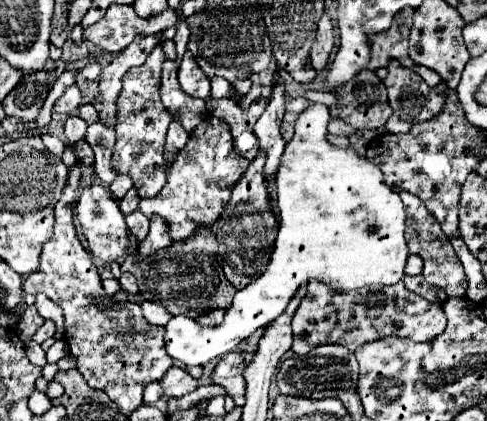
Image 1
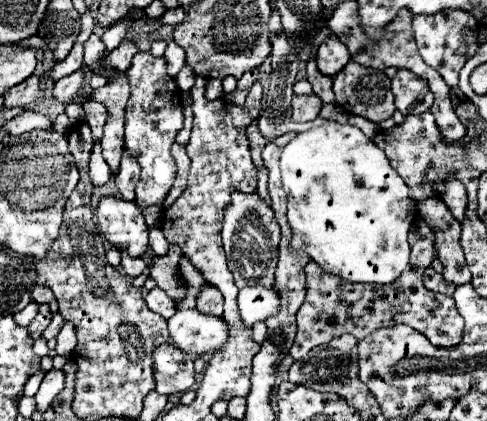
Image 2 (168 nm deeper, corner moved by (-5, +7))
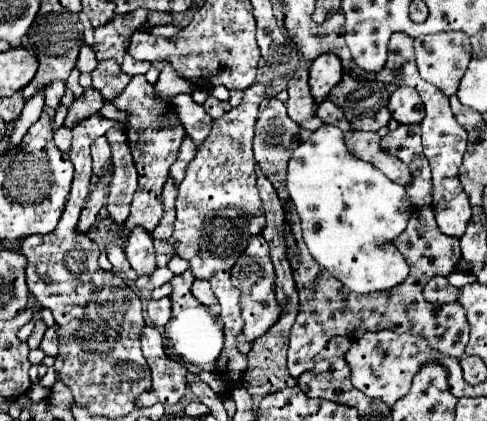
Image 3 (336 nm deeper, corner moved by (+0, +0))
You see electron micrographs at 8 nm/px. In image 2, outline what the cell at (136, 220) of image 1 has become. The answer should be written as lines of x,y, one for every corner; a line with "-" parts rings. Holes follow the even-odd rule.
160,228
150,230
150,246
152,246
156,256
166,256
168,254
168,240
164,238

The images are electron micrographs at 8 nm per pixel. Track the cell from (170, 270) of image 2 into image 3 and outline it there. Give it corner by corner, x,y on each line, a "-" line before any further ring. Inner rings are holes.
185,271
181,275
175,275
169,283
173,287
169,299
173,303
173,315
165,327
165,351
169,357
179,357
185,363
191,363
203,371
215,371
215,361
223,349
223,321
209,313
207,307
203,307
191,293
195,277
191,271

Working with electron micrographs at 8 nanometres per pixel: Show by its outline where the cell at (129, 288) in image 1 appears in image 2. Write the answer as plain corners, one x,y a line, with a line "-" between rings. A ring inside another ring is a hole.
120,252
120,258
122,258
120,266
130,278
136,278
146,270
146,262
142,258
132,258
132,256
128,256
128,252

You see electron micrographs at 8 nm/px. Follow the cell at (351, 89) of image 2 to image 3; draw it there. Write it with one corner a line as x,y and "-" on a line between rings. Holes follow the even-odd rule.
345,73
329,97
343,109
353,129
379,131
391,119
387,109
389,93
379,81
359,81

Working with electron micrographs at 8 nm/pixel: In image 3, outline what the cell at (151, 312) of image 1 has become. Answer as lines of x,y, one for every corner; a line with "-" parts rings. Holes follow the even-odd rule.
163,297
159,301
149,301
147,305
147,317
155,327
163,327
171,319
171,301
169,297

